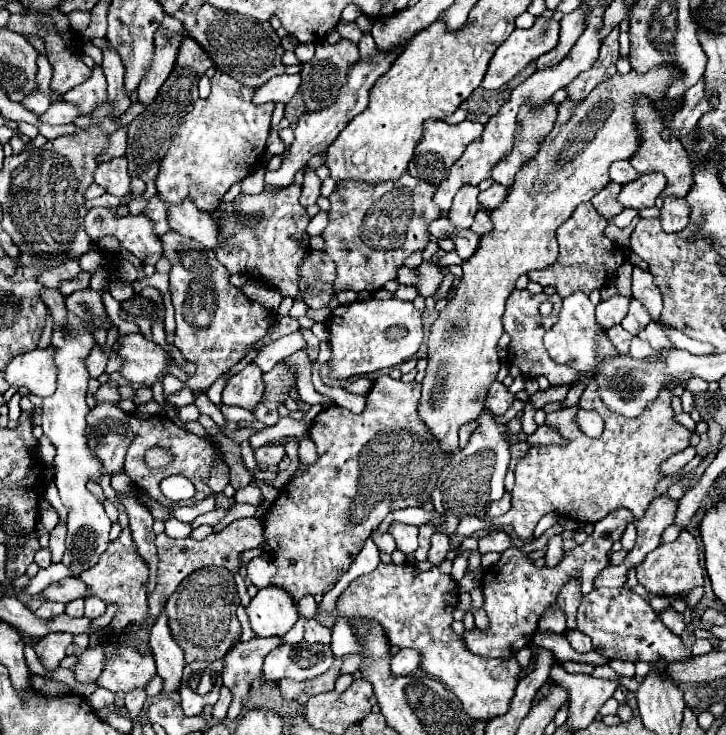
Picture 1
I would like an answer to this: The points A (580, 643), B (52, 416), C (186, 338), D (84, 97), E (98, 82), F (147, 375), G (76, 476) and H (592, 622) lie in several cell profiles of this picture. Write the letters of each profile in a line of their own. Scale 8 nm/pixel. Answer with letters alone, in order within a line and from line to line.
A
B G
C
D E
F
H

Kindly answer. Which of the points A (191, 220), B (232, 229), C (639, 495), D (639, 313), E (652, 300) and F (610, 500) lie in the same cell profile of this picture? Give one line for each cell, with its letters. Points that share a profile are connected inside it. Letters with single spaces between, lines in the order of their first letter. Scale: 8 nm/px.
A
B
C F
D
E

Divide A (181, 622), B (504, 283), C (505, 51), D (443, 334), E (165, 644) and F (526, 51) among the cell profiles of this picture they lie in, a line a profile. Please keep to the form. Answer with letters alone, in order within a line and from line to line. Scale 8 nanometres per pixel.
A
B D
C F
E

